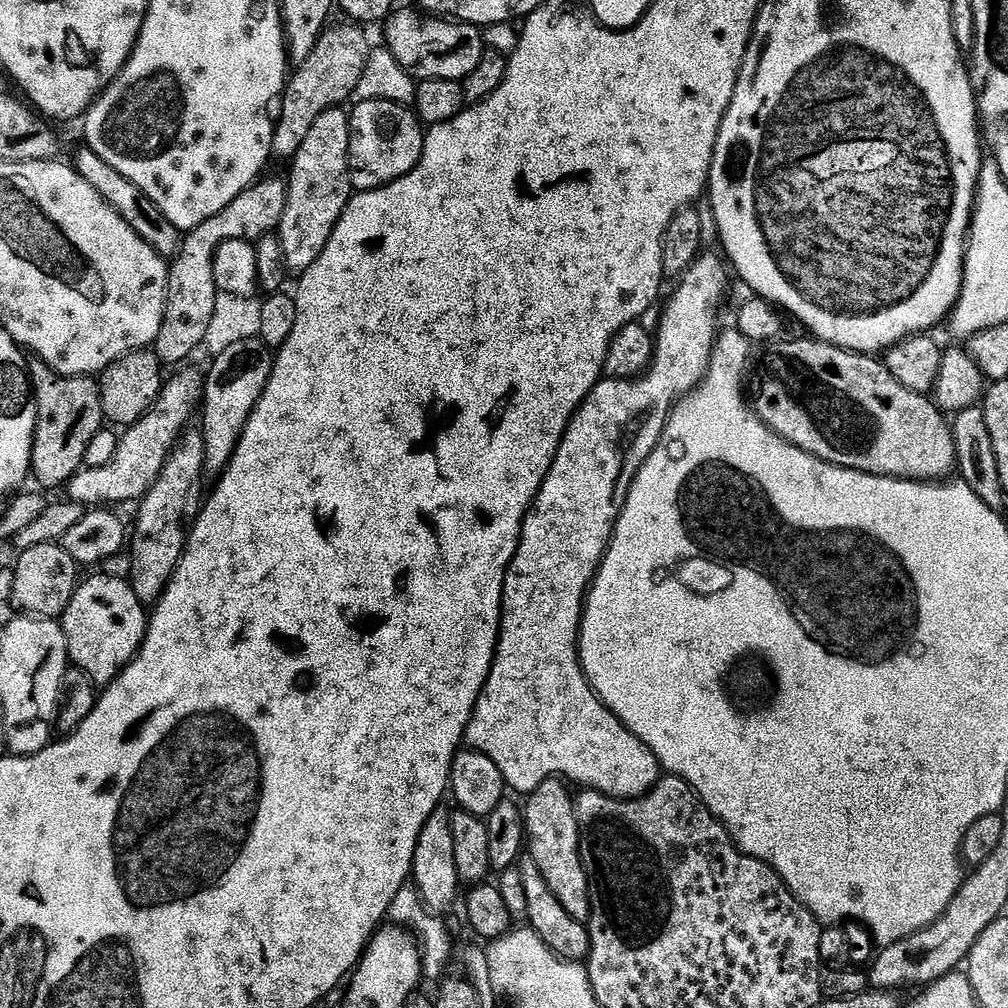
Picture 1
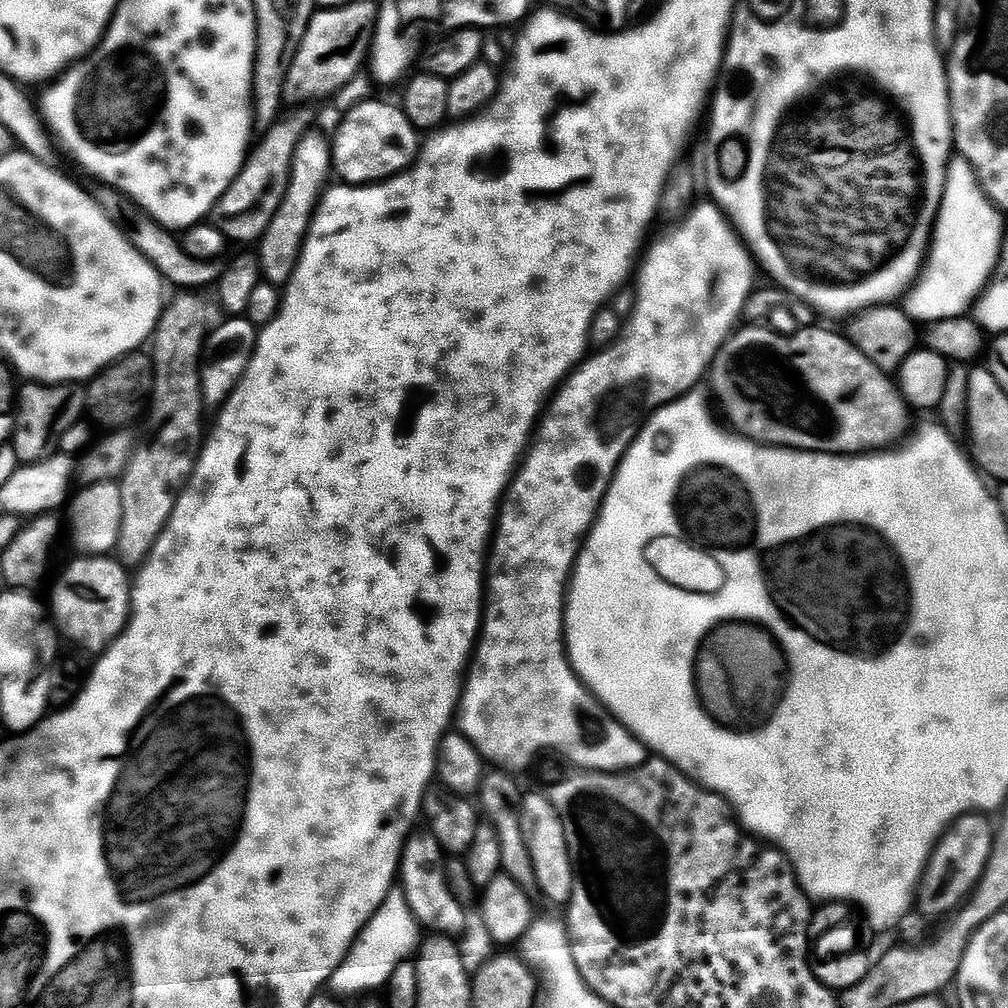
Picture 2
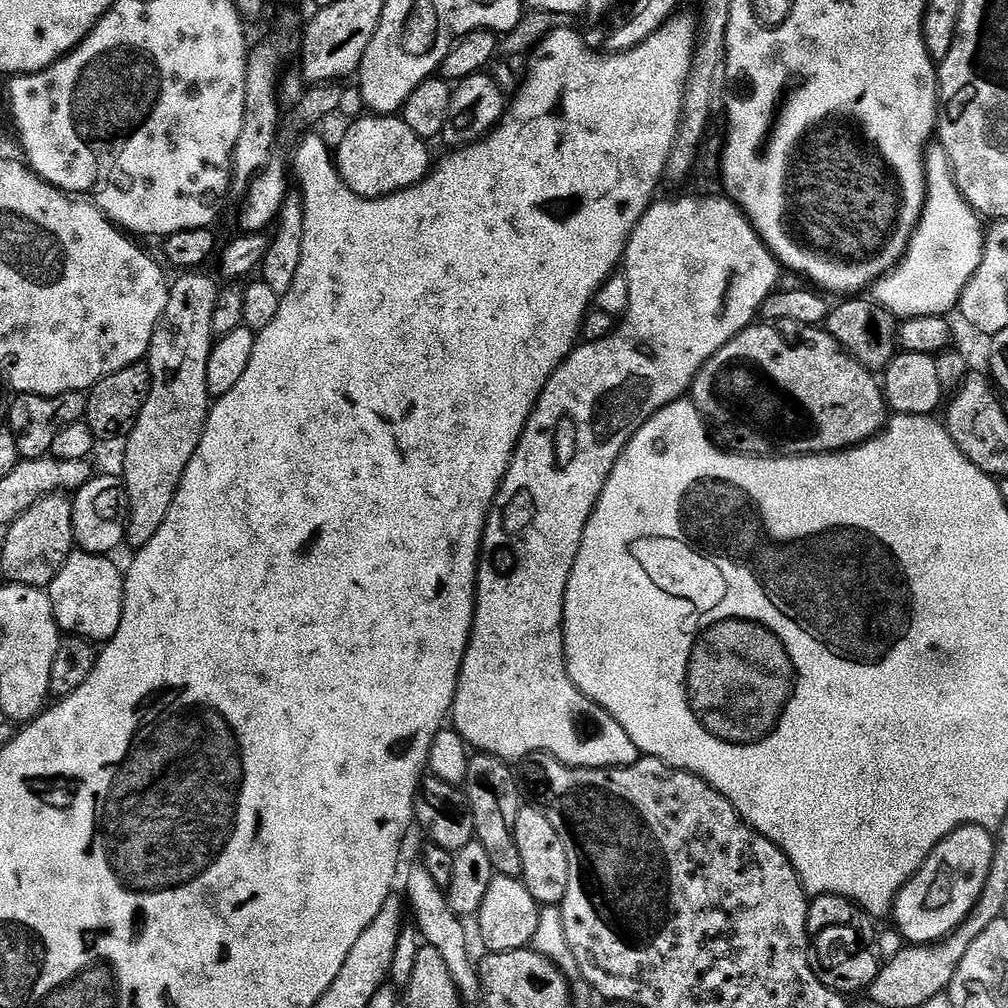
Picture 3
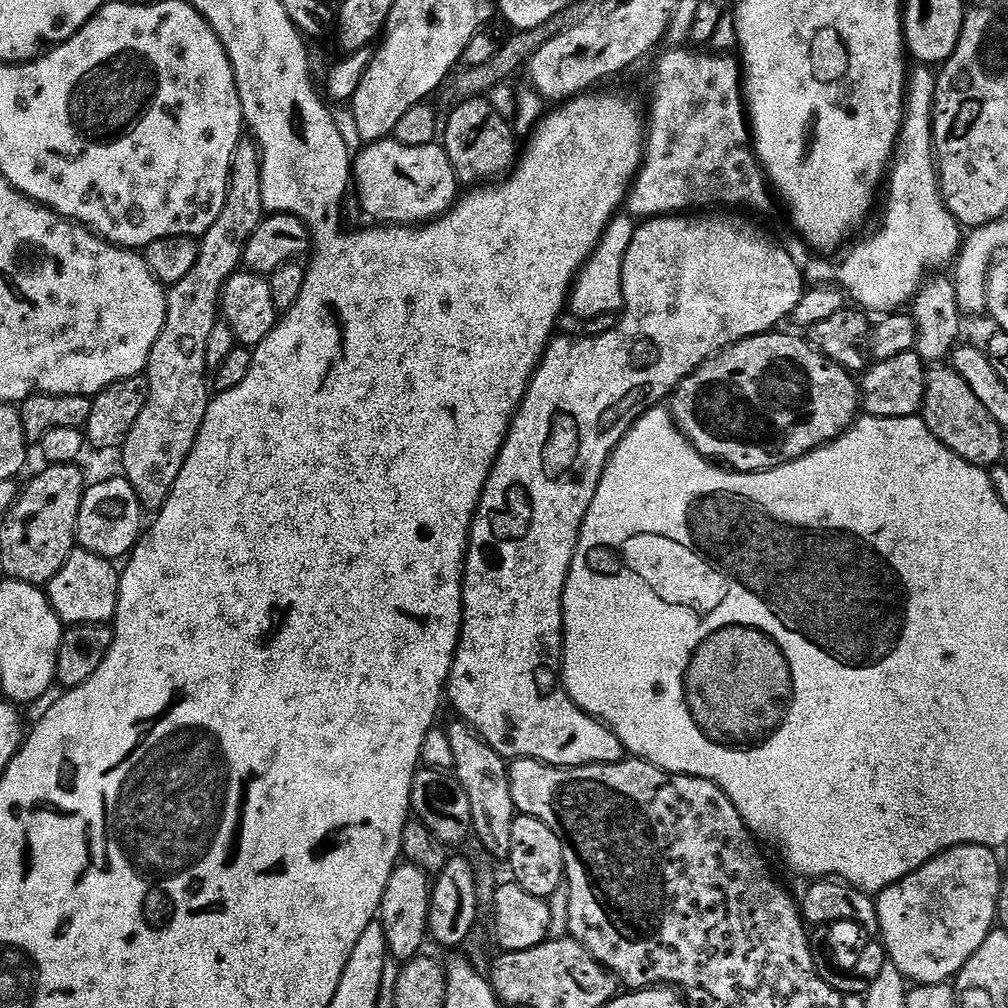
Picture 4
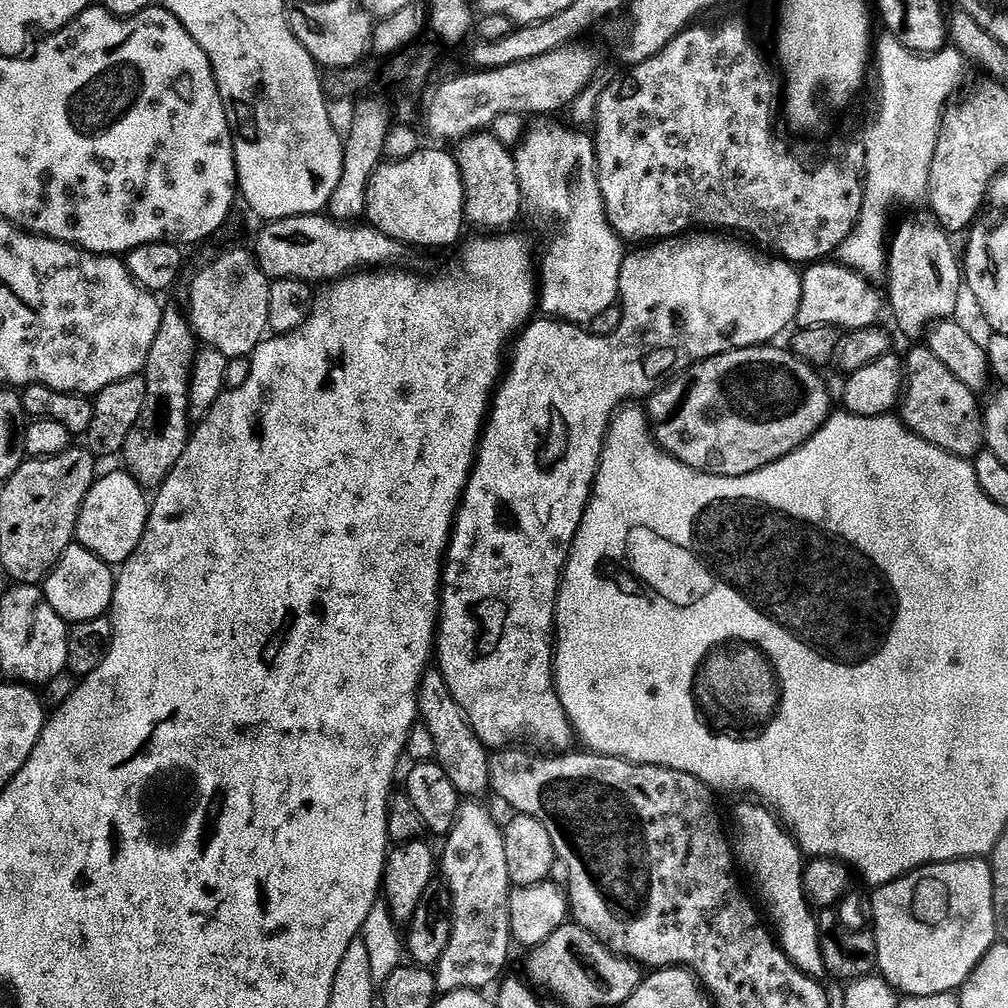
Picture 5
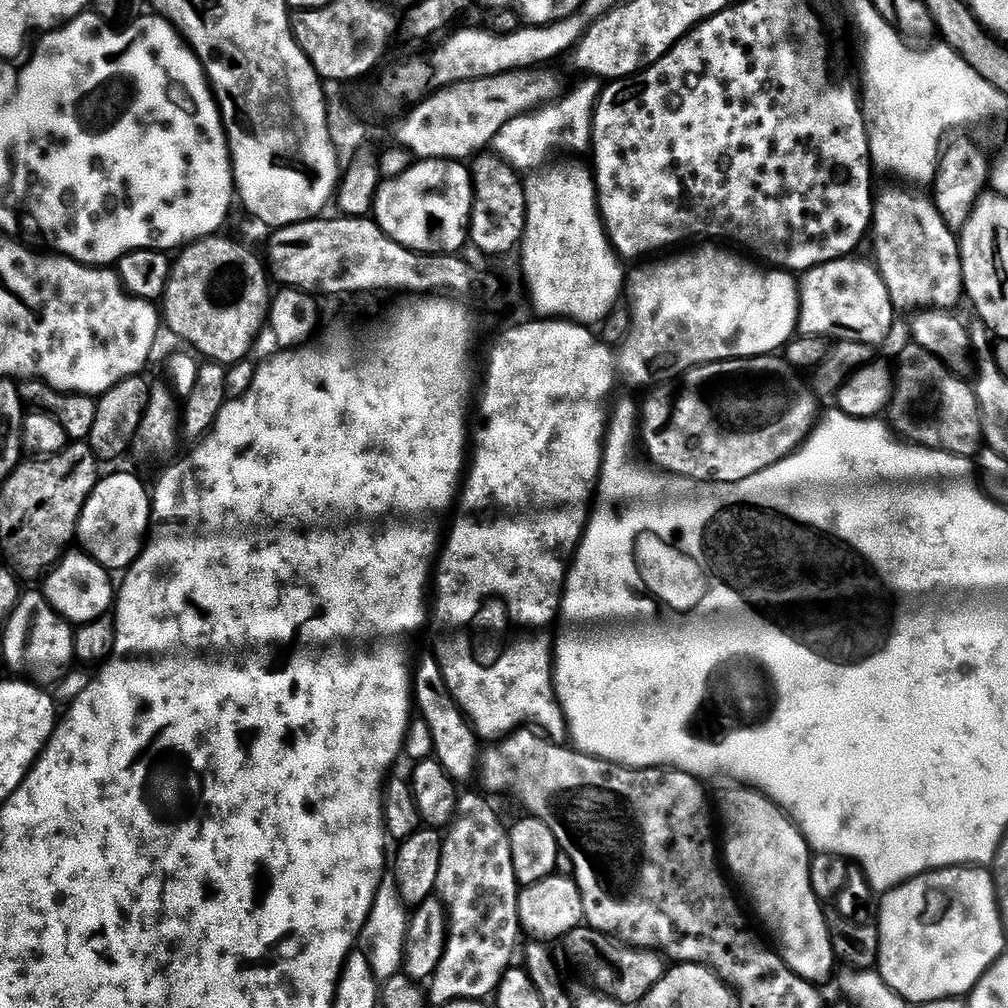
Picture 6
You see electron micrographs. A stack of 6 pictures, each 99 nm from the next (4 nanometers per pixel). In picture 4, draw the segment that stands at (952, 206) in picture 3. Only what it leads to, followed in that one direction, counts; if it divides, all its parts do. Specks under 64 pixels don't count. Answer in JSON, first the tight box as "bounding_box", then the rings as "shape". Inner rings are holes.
{"bounding_box":[802,66,962,314],"shape":[[[920,66],[916,70],[906,80],[904,124],[900,127],[900,137],[886,176],[888,205],[884,208],[884,225],[873,236],[857,239],[842,254],[845,255],[840,262],[830,261],[832,259],[824,256],[812,256],[802,266],[809,285],[836,283],[853,305],[872,314],[891,314],[903,309],[920,291],[926,273],[951,259],[953,261],[959,255],[962,243],[961,225],[944,204],[935,169],[932,101],[936,99],[937,73],[928,66]]]}

